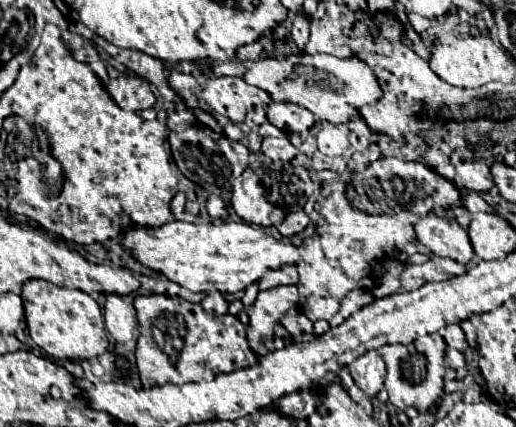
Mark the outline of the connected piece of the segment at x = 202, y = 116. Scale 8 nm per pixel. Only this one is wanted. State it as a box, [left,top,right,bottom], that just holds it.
[195,109,223,131]

